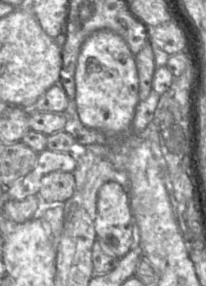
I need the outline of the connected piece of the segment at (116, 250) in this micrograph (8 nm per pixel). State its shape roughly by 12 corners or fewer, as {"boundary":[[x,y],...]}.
{"boundary":[[100,187],[94,228],[102,251],[122,258],[137,244],[127,187]]}

